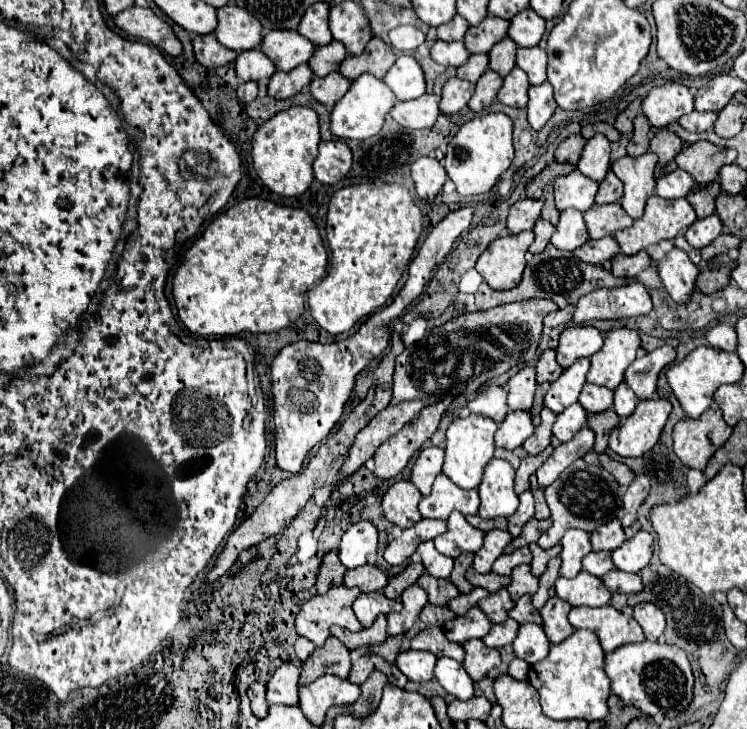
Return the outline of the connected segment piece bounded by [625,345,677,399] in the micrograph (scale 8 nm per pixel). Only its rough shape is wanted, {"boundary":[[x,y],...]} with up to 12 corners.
{"boundary":[[663,345],[633,361],[625,383],[637,399],[651,399],[659,373],[675,361]]}

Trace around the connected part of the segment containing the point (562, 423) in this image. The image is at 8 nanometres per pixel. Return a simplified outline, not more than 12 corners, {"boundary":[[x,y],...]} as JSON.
{"boundary":[[579,403],[557,415],[553,435],[569,441],[585,425],[587,411]]}

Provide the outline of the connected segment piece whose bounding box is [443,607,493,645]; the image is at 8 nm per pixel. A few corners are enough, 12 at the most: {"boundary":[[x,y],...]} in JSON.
{"boundary":[[479,607],[445,623],[449,641],[481,639],[493,623]]}

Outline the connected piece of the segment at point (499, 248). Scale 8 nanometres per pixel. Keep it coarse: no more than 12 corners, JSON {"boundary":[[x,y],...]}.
{"boundary":[[533,233],[495,239],[475,269],[493,289],[521,283]]}

